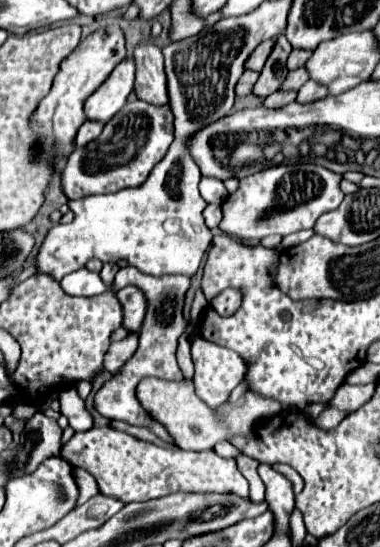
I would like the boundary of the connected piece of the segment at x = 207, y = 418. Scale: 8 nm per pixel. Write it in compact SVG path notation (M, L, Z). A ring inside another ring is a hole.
M183 334L178 343L177 361L183 371L182 381L161 381L161 379L143 379L137 387L141 401L145 401L145 409L151 413L153 419L159 423L165 423L165 431L171 435L173 445L179 449L189 451L205 451L213 449L215 443L227 441L229 435L251 435L253 421L261 419L265 415L277 415L281 411L281 403L269 397L263 397L249 389L249 385L243 381L235 391L231 393L229 401L219 409L211 411L197 395L193 381L193 361L191 361L191 341L186 334ZM201 431L201 432L200 432Z

